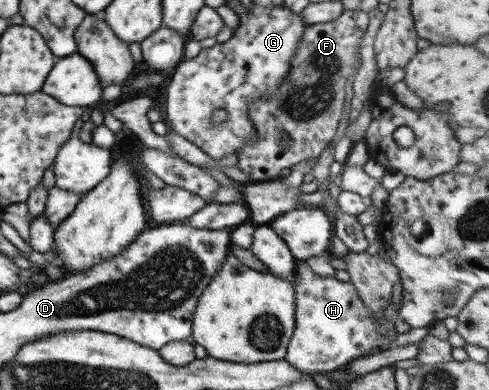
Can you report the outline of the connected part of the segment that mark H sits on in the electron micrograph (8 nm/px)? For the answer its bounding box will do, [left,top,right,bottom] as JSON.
[284,260,428,374]

